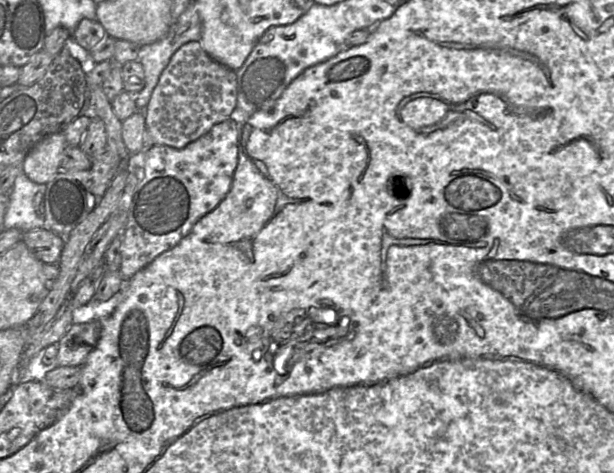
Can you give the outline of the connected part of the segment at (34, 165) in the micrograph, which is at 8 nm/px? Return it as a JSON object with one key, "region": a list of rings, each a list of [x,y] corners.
{"region":[[[62,131],[46,136],[26,155],[23,172],[33,182],[47,184],[61,171],[62,154],[67,145]]]}

